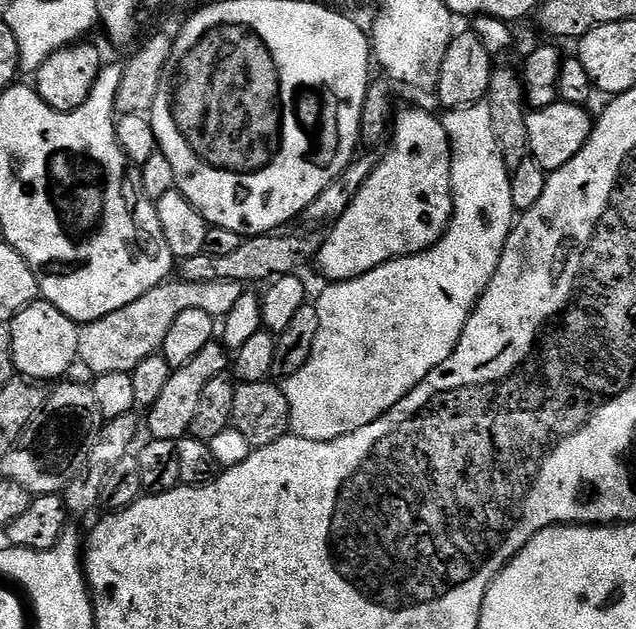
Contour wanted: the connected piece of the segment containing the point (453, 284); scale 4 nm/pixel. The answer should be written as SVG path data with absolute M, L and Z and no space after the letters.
M488 102L472 103L470 107L454 107L446 110L444 114L443 122L449 134L451 149L451 181L453 182L453 216L449 218L449 228L441 234L441 240L433 247L420 251L417 255L405 255L401 259L393 259L390 263L379 265L345 283L330 282L329 288L315 300L319 313L319 333L315 337L313 352L307 365L303 365L299 373L295 373L283 383L289 406L289 430L307 441L335 441L347 433L355 433L355 429L363 429L363 425L371 425L371 421L387 413L403 396L411 393L411 389L415 389L415 385L419 385L419 381L423 381L423 377L427 377L431 369L435 369L443 361L447 361L447 357L451 357L473 307L481 300L484 291L489 288L491 277L495 277L495 269L499 265L505 242L513 232L515 222L515 208L511 201L511 181L513 180L511 168L505 163L503 153L499 149L499 141L495 141L495 129L491 129L491 109Z

